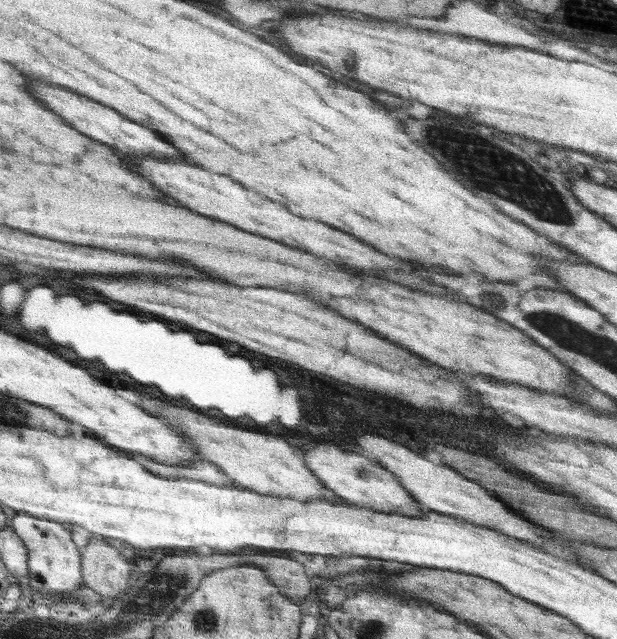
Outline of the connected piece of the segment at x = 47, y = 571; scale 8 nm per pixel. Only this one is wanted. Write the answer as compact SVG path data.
M18 512L13 519L13 527L16 532L24 539L30 549L30 584L43 595L50 594L56 598L60 594L72 595L74 590L80 590L86 585L83 570L83 552L76 544L73 534L64 528L64 524L48 518L40 518L27 512Z

